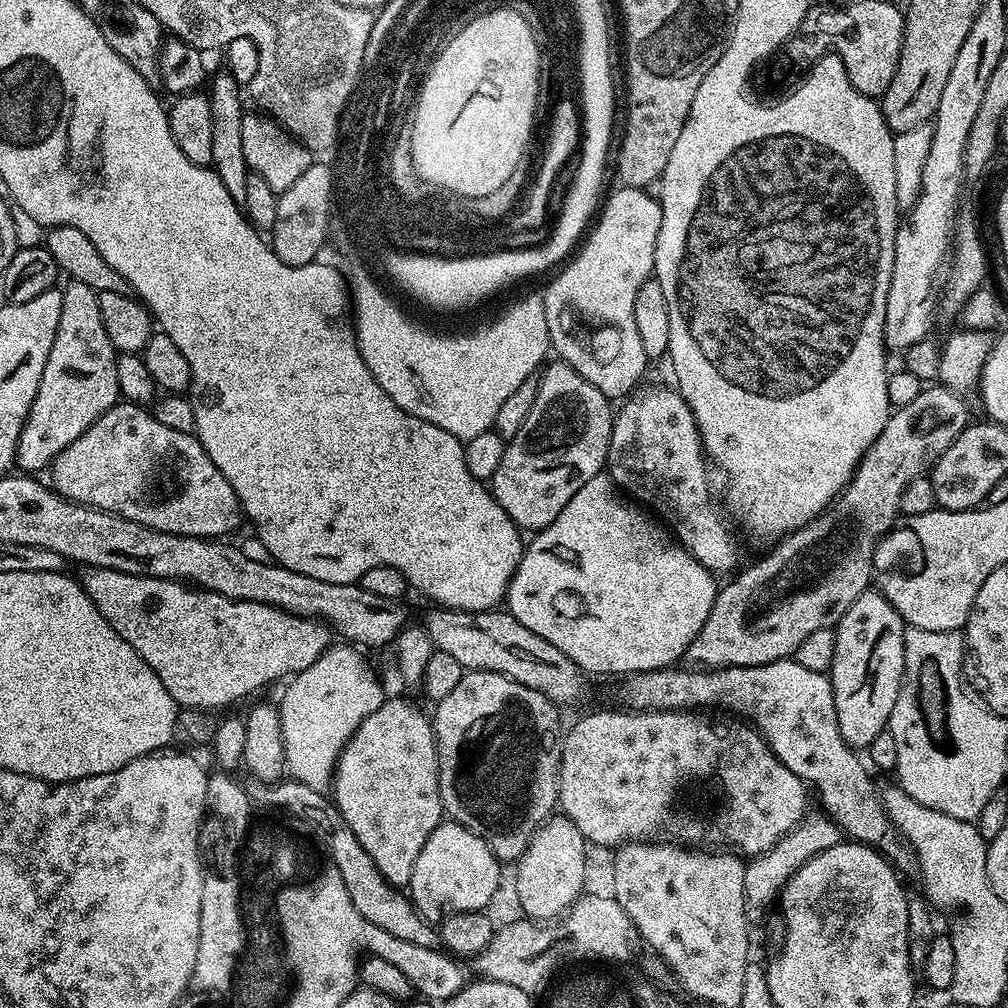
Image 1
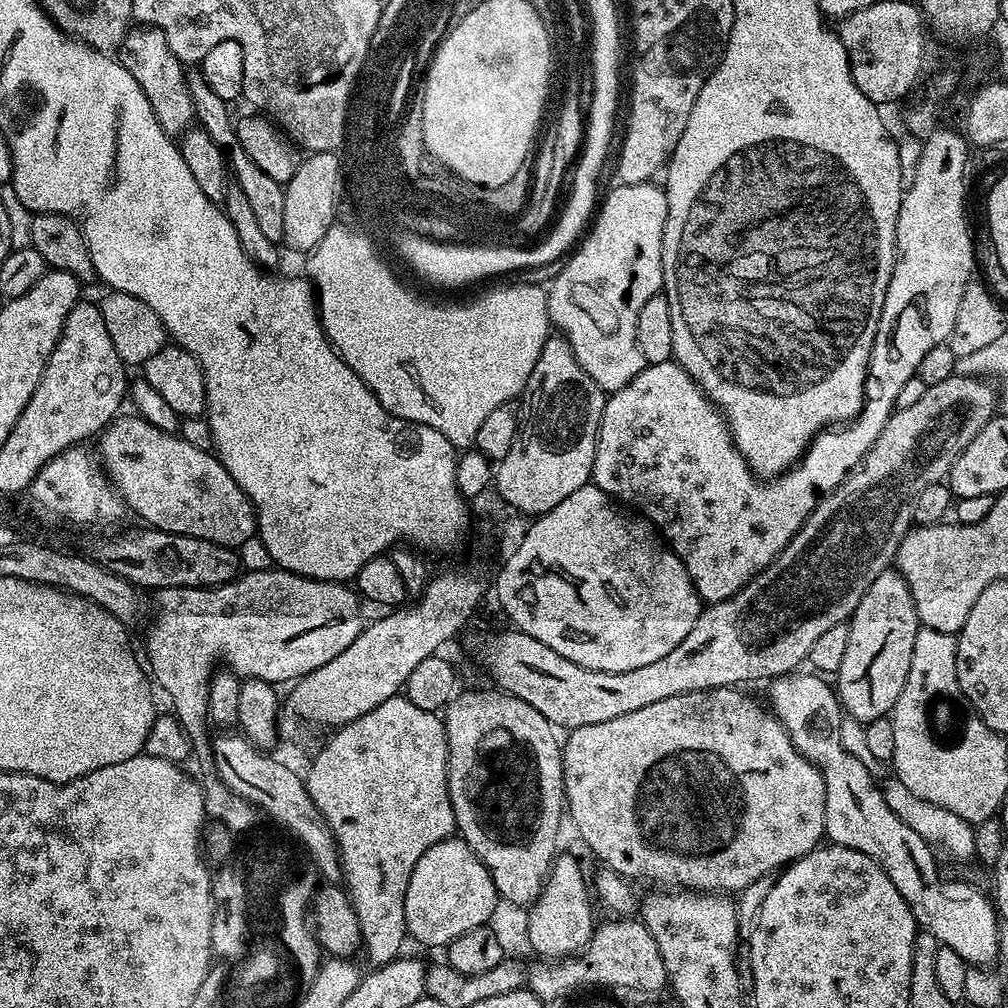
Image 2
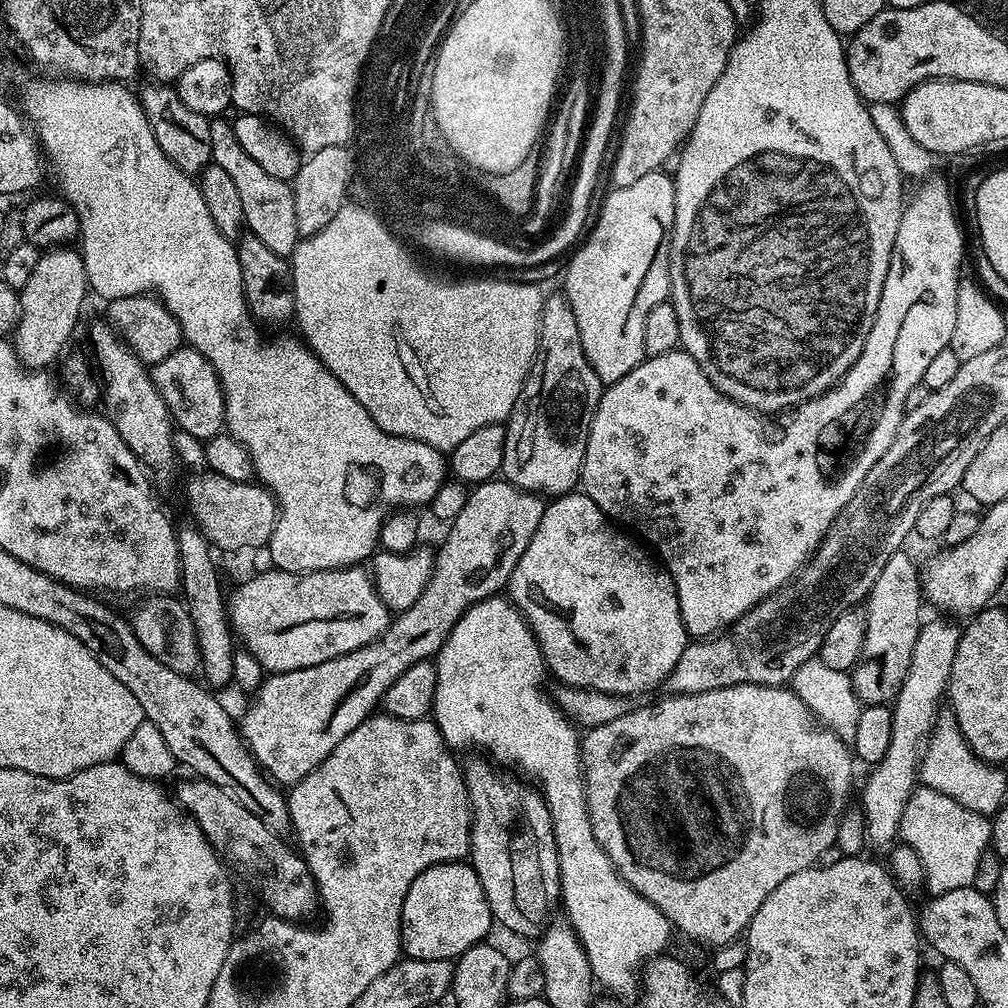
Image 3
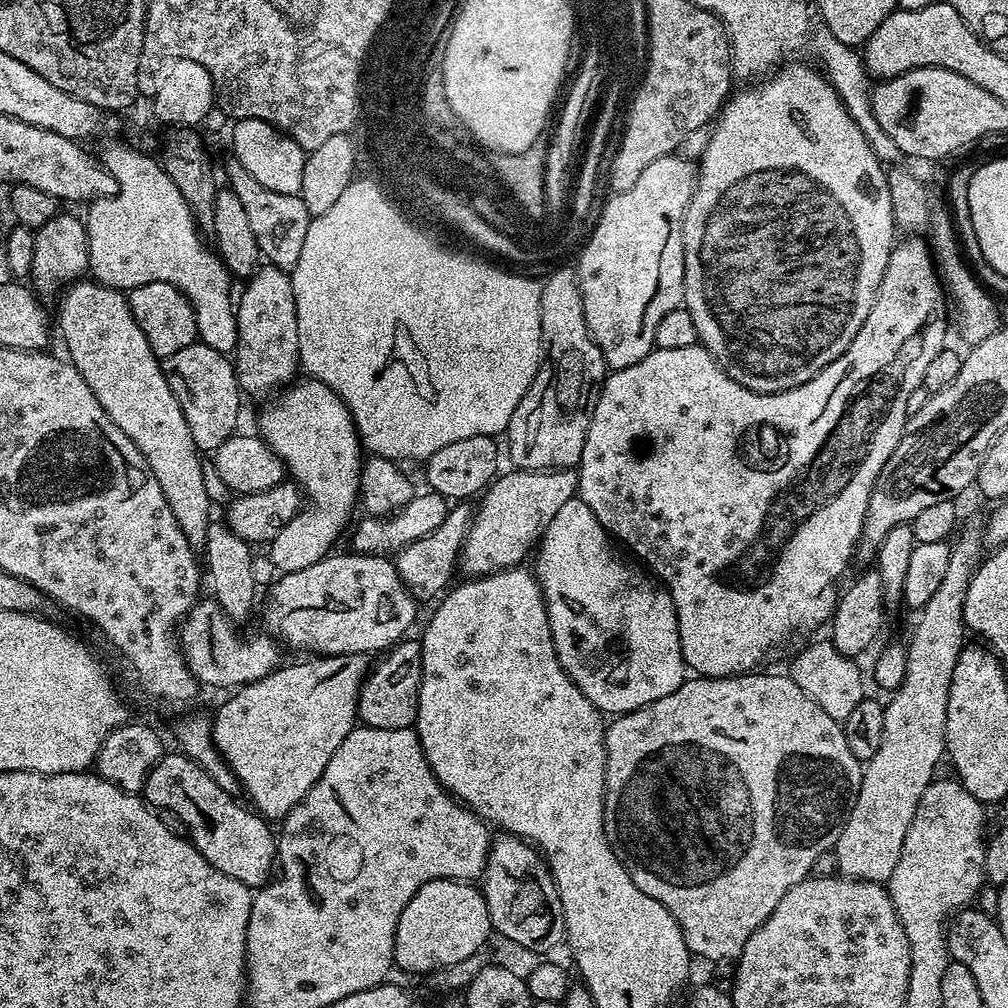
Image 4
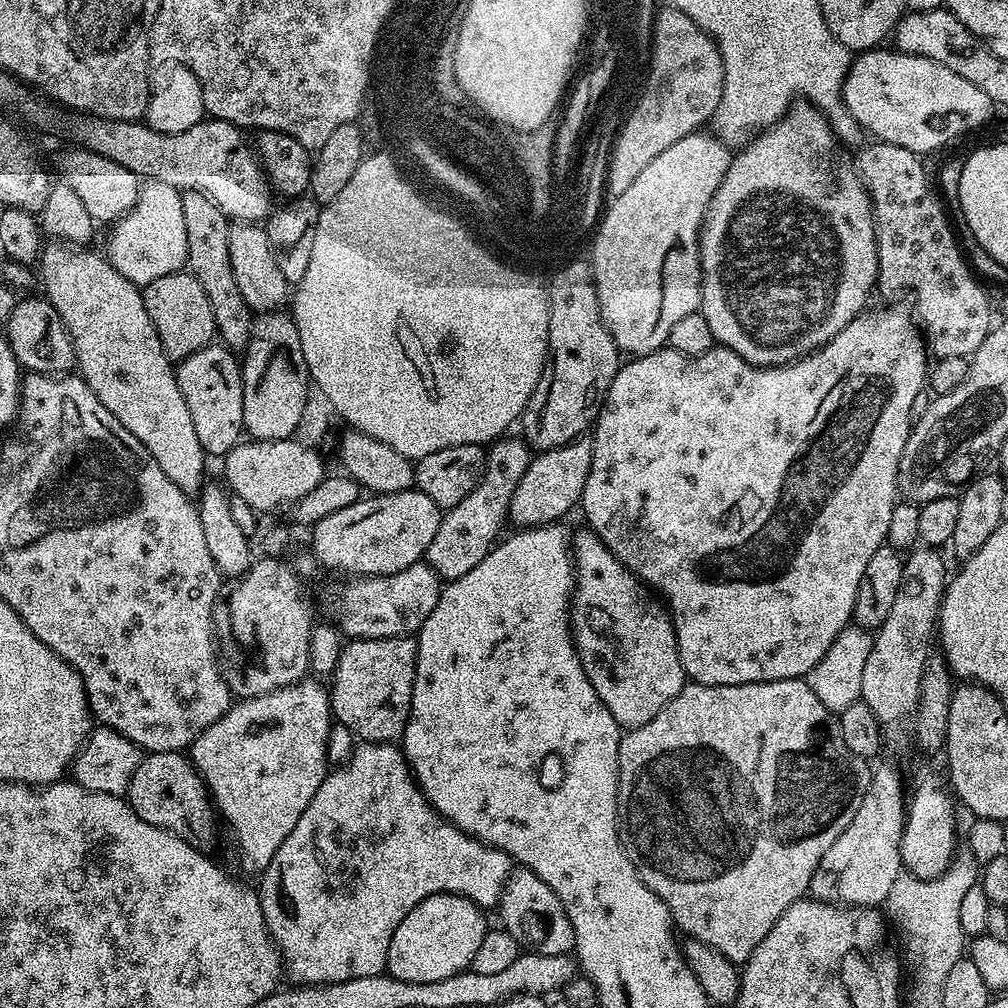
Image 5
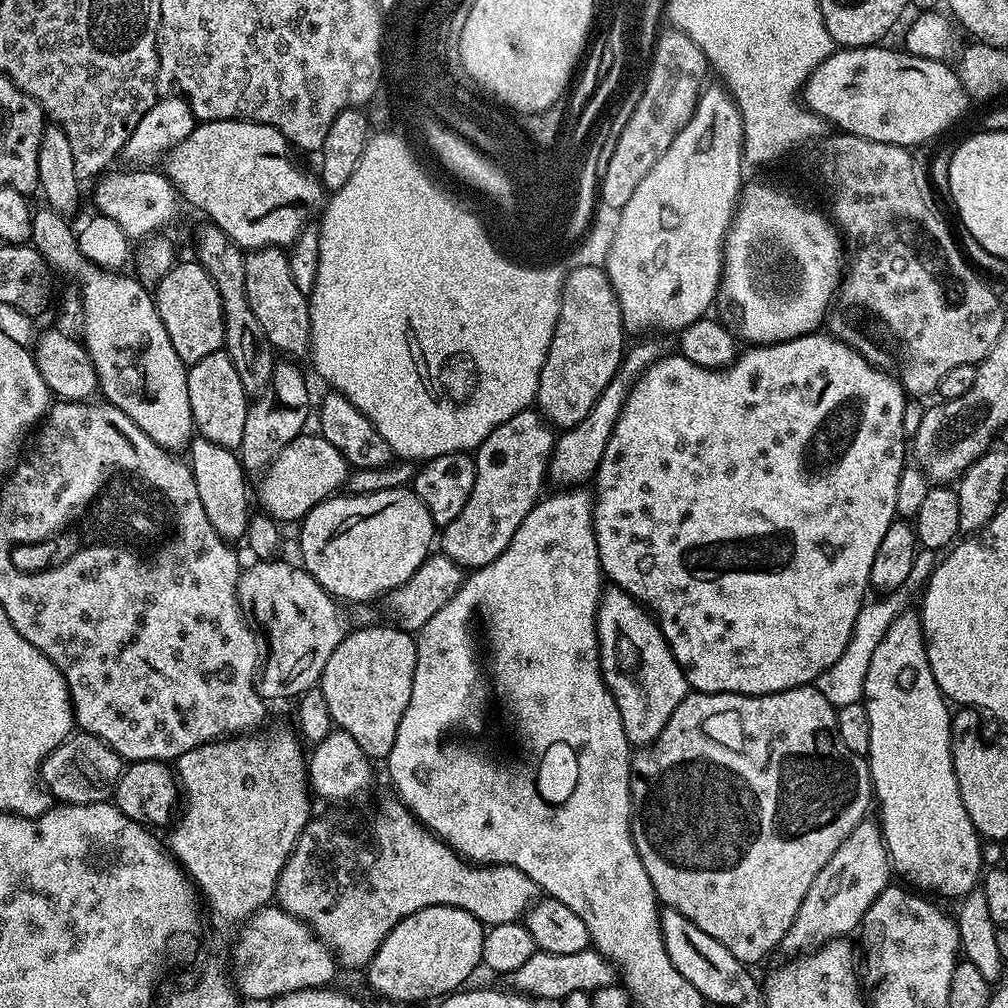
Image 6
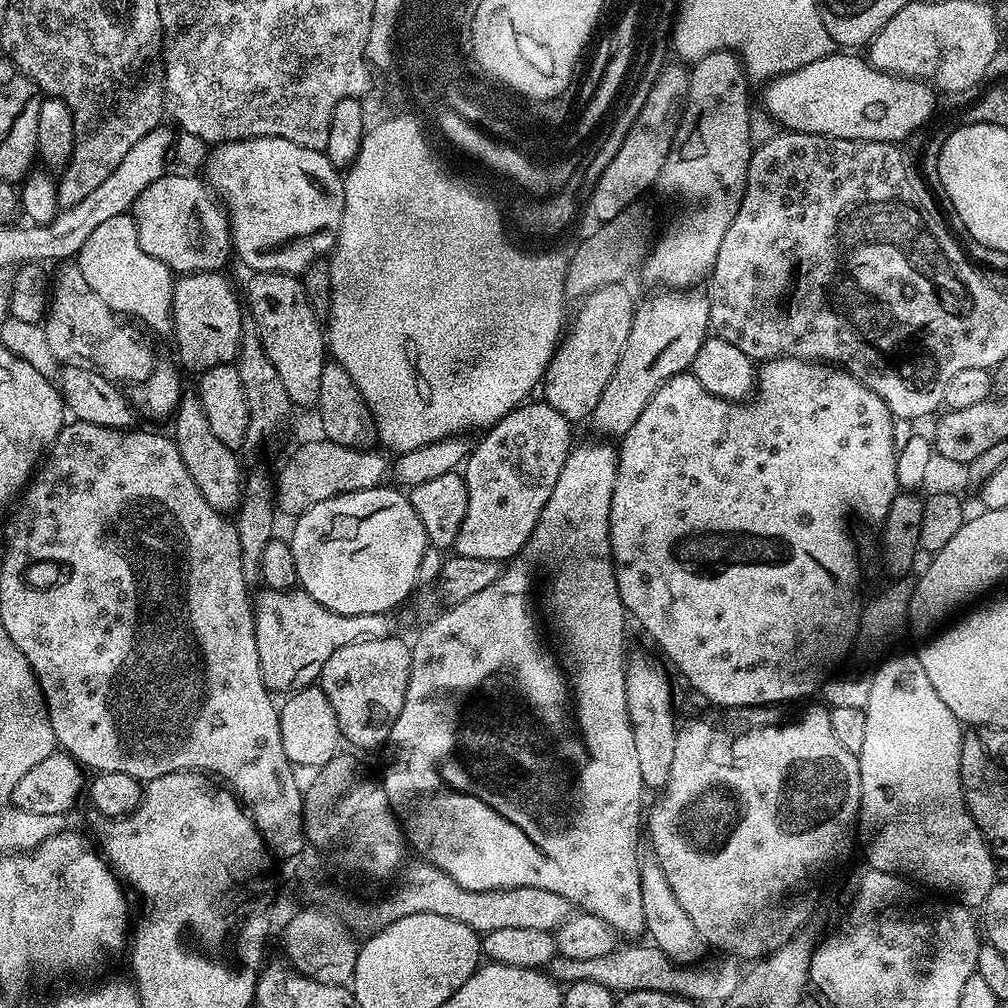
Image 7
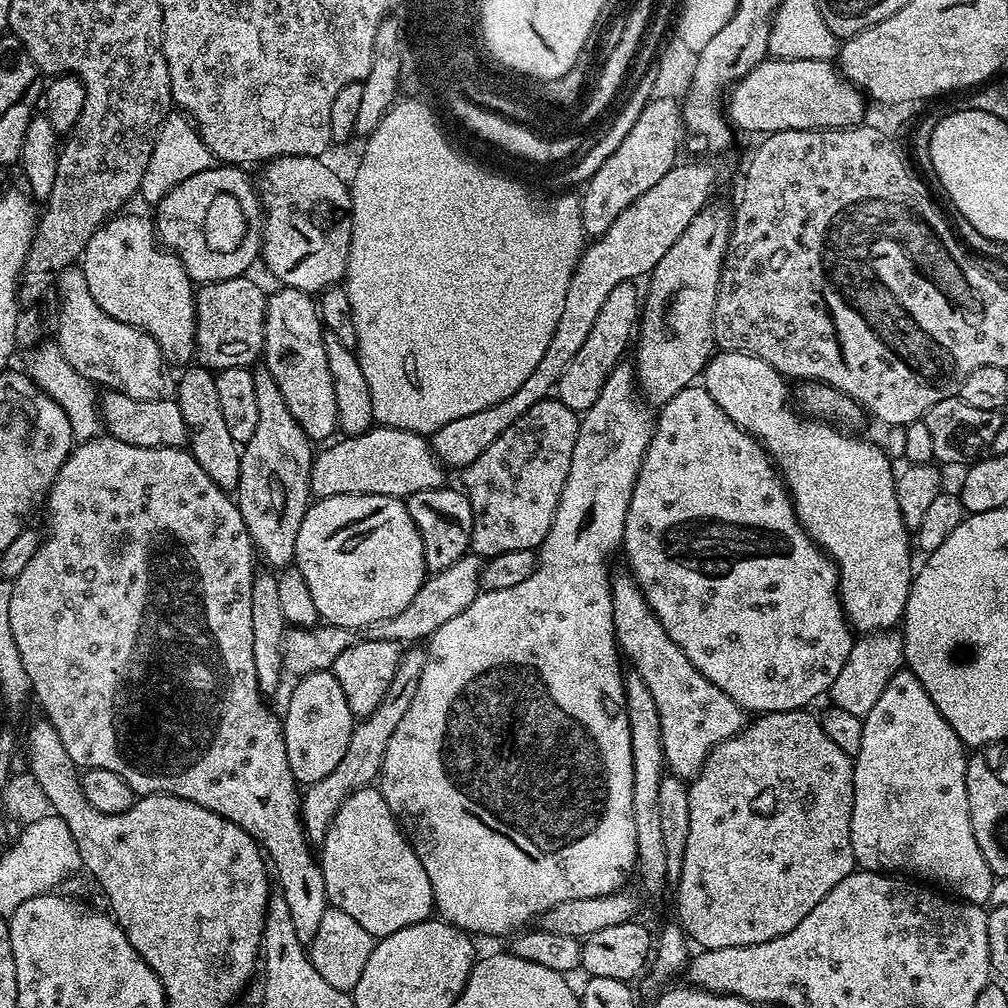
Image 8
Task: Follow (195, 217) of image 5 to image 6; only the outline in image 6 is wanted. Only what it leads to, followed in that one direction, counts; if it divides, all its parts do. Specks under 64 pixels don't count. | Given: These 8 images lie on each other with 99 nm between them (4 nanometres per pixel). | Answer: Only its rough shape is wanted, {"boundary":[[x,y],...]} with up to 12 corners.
{"boundary":[[217,224],[196,232],[196,263],[222,298],[224,347],[242,386],[267,388],[274,349],[250,298],[245,253]]}

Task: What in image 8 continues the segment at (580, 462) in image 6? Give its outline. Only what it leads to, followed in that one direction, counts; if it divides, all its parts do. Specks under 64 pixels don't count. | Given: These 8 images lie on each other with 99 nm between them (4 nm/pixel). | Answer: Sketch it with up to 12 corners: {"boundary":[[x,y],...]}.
{"boundary":[[731,207],[701,208],[647,277],[634,375],[662,406],[714,355]]}

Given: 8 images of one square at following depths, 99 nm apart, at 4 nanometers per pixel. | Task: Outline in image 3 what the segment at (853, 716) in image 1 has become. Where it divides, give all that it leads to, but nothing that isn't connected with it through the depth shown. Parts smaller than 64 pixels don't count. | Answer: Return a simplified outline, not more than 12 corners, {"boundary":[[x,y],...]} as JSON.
{"boundary":[[901,550],[868,592],[850,673],[861,705],[895,701],[922,623],[922,576]]}

